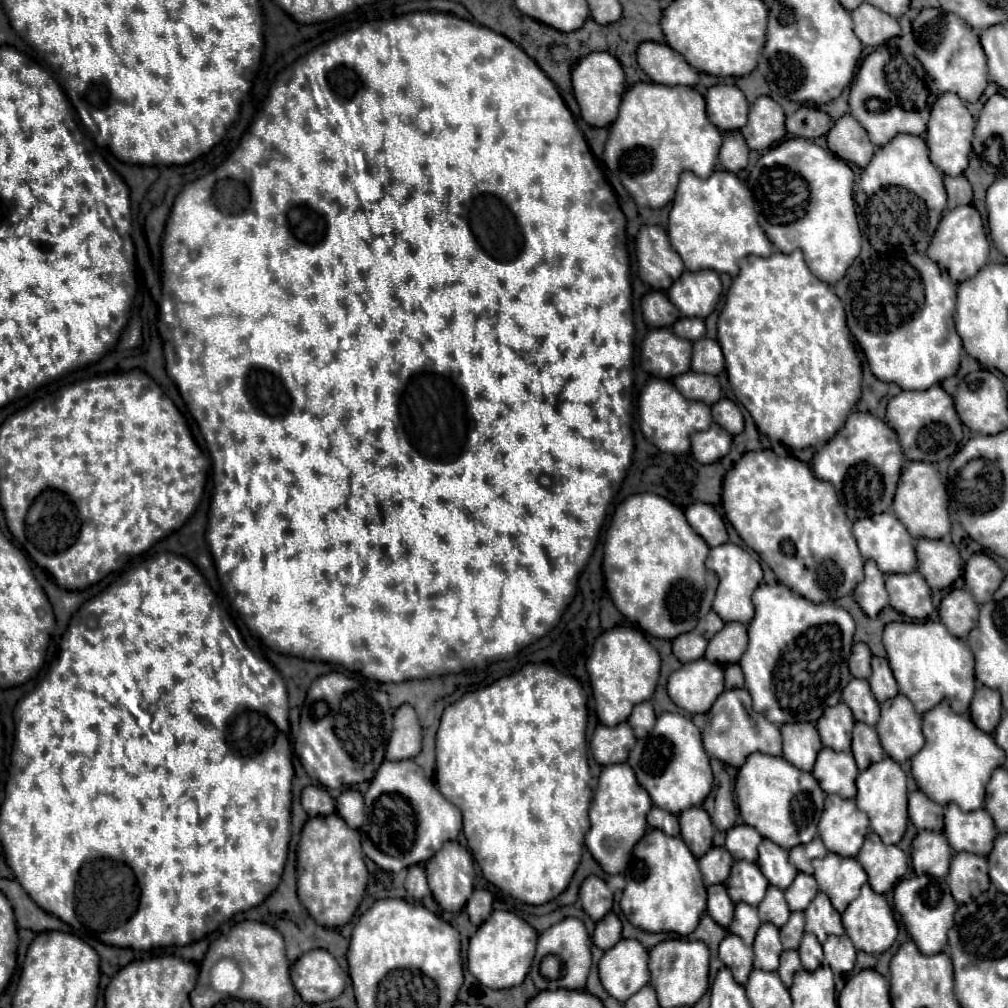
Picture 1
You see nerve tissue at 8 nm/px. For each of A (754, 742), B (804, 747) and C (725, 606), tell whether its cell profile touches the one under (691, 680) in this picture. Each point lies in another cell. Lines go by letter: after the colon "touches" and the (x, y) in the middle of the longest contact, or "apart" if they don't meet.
A: touches (714, 701)
B: apart
C: apart

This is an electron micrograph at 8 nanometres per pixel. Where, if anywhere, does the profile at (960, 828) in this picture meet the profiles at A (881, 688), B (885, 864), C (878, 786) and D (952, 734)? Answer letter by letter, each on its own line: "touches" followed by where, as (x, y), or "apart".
A: apart
B: apart
C: apart
D: touches (963, 808)

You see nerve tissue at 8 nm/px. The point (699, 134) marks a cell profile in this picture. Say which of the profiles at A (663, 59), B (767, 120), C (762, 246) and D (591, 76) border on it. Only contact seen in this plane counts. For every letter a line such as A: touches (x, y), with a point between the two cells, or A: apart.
A: touches (671, 86)
B: apart
C: touches (693, 173)
D: touches (618, 107)

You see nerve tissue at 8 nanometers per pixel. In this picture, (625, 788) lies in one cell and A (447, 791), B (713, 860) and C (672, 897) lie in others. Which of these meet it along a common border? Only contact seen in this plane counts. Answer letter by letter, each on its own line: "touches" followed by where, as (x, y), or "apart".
A: touches (588, 817)
B: apart
C: touches (632, 851)

